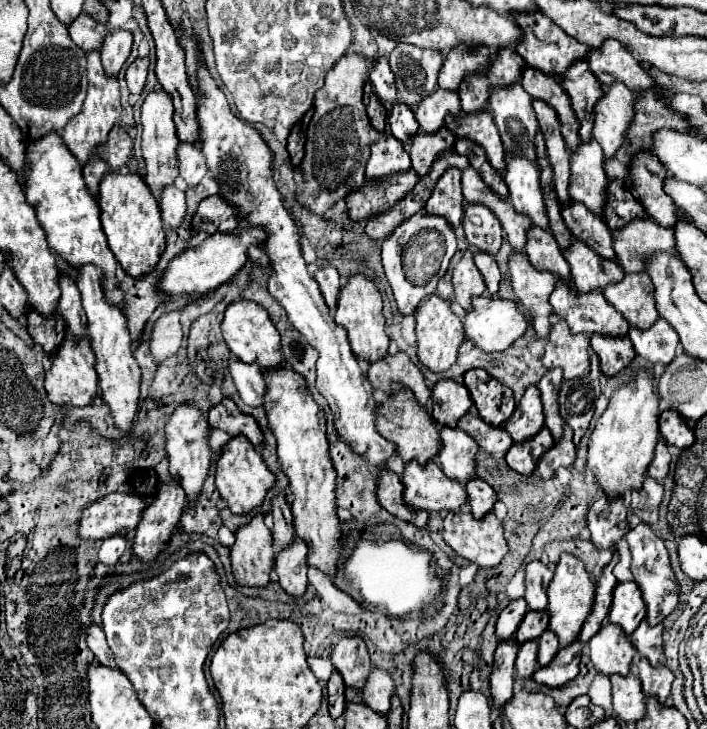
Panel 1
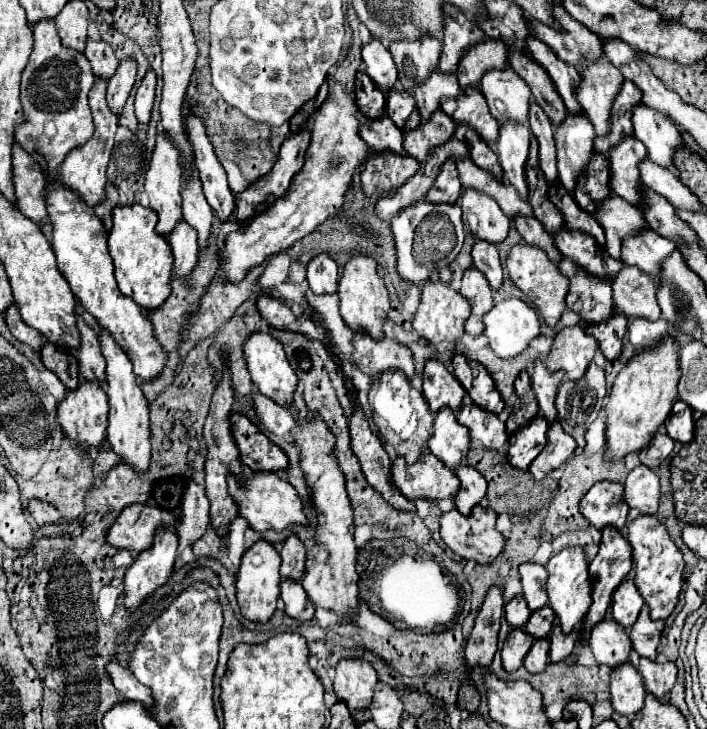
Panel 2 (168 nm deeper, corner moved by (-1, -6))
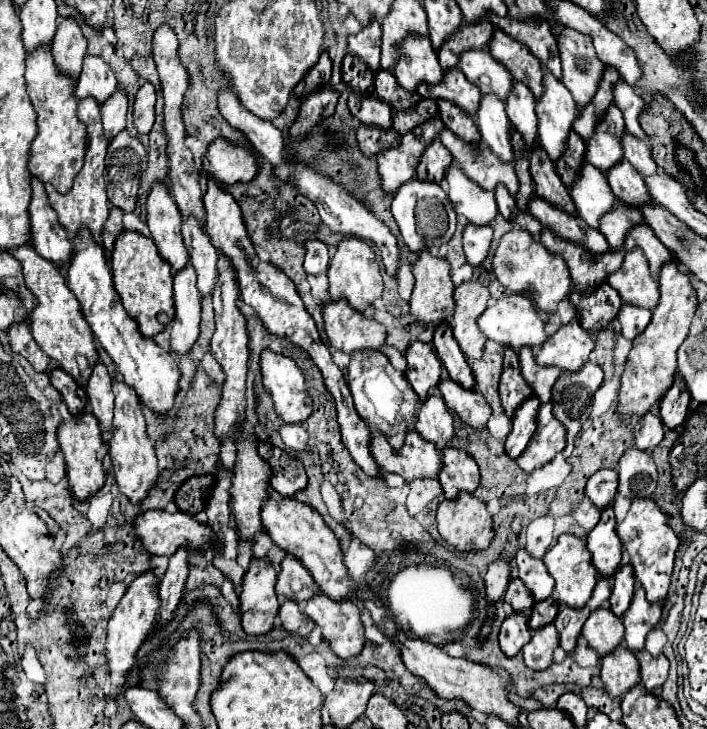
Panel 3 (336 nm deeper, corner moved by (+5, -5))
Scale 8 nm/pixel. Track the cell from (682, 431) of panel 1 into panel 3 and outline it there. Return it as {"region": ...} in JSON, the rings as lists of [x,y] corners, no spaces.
{"region":[[[675,380],[659,404],[659,416],[661,416],[663,424],[671,430],[681,426],[687,418],[689,402],[691,402],[691,398],[689,398],[689,392],[685,390],[685,384]]]}

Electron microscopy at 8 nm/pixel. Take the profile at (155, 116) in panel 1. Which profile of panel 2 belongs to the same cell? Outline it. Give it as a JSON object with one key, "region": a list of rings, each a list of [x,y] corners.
{"region":[[[157,135],[157,145],[153,151],[153,159],[151,159],[151,167],[147,171],[145,177],[145,193],[149,195],[149,207],[157,213],[159,223],[155,227],[155,231],[159,235],[169,235],[175,225],[183,219],[181,213],[181,185],[183,185],[183,177],[181,177],[181,163],[179,163],[179,151],[175,149],[175,145],[163,135]]]}

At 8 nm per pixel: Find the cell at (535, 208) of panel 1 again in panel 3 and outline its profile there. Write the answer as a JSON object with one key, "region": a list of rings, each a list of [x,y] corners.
{"region":[[[493,94],[483,96],[475,122],[483,142],[491,148],[491,152],[497,154],[503,164],[511,164],[515,156],[511,146],[511,122],[505,114],[505,102]]]}

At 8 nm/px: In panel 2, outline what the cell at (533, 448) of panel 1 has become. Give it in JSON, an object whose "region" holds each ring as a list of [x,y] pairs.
{"region":[[[537,415],[535,419],[531,419],[531,423],[515,431],[515,435],[509,437],[509,463],[517,469],[527,471],[529,463],[535,459],[535,455],[539,455],[539,451],[547,443],[547,429],[547,419]]]}

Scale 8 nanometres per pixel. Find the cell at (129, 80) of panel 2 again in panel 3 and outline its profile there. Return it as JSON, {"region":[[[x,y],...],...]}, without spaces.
{"region":[[[117,88],[103,104],[101,104],[101,118],[105,126],[105,136],[111,140],[125,128],[125,114],[127,114],[127,94],[123,88]]]}

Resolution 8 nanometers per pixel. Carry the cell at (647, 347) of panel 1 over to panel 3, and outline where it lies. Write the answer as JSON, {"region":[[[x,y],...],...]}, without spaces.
{"region":[[[623,306],[621,314],[617,316],[617,320],[621,322],[621,334],[627,340],[633,340],[635,336],[639,336],[645,330],[651,316],[653,316],[651,310],[641,310],[637,306]]]}

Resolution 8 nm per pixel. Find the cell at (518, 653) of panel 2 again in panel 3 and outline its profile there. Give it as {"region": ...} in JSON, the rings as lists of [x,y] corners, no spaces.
{"region":[[[511,614],[503,626],[501,626],[501,632],[499,632],[499,644],[501,644],[501,650],[505,656],[513,658],[515,654],[521,652],[521,648],[531,640],[531,634],[529,634],[529,626],[527,626],[527,618],[525,614]]]}

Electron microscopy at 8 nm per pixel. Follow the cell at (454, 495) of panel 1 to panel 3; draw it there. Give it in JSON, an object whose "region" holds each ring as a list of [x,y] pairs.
{"region":[[[373,430],[371,454],[379,468],[385,472],[399,474],[405,482],[419,478],[435,478],[441,472],[441,460],[437,448],[425,442],[417,432],[409,432],[401,450],[393,450],[387,440],[379,440],[383,434]]]}

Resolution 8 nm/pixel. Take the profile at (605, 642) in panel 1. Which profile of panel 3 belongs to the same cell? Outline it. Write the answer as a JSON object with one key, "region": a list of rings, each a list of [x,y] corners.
{"region":[[[601,608],[587,618],[583,626],[583,638],[599,656],[605,656],[621,644],[623,622],[617,616],[613,616],[609,608]]]}

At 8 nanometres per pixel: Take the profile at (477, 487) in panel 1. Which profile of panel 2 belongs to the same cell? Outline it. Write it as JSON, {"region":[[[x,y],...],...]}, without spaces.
{"region":[[[459,465],[455,469],[455,475],[459,477],[461,485],[455,495],[455,505],[463,515],[469,515],[471,509],[481,501],[481,497],[487,493],[487,481],[485,477],[471,465]]]}

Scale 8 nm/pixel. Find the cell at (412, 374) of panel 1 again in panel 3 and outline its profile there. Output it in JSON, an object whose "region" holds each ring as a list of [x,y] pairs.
{"region":[[[337,300],[323,308],[325,316],[325,332],[329,344],[345,354],[361,352],[361,350],[381,350],[385,344],[387,332],[385,328],[353,310],[345,300]]]}

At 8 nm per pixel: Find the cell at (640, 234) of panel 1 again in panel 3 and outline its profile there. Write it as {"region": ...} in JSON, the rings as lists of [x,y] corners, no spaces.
{"region":[[[585,162],[585,170],[581,170],[581,180],[571,190],[571,198],[577,206],[577,214],[595,230],[599,230],[599,220],[613,210],[615,196],[607,178]]]}

